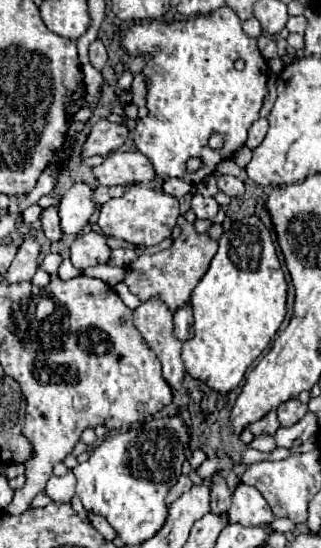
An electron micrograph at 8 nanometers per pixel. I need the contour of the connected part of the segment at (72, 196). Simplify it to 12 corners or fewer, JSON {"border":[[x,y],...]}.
{"border":[[73,183],[59,203],[61,229],[81,233],[95,207],[93,187]]}

